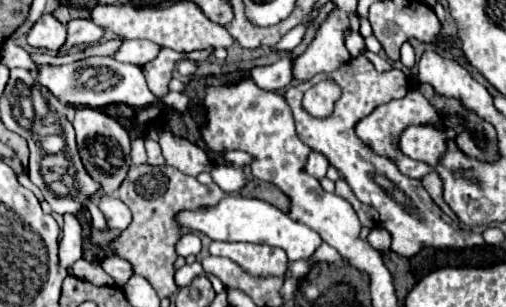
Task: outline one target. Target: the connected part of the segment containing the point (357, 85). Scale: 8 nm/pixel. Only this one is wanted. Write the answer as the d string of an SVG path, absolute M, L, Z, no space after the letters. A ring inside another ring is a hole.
M360 54L346 62L342 68L330 74L318 74L308 82L300 82L296 86L290 86L286 90L286 102L294 114L296 120L296 134L298 138L310 146L314 152L320 152L328 158L328 162L346 178L350 188L354 190L356 198L366 204L374 206L380 212L380 224L392 234L392 250L400 256L414 256L422 248L436 248L436 250L462 250L462 248L474 248L482 246L484 238L476 232L452 226L452 220L444 216L444 212L432 202L428 192L422 188L420 180L412 180L396 168L394 162L390 162L384 156L378 156L368 148L354 132L356 124L368 116L376 106L388 104L394 98L404 98L408 92L408 80L406 74L398 68L390 72L378 72L372 62ZM332 78L342 86L342 96L336 102L334 114L326 120L312 118L310 114L304 112L302 108L302 96L304 92L318 84L318 80Z

